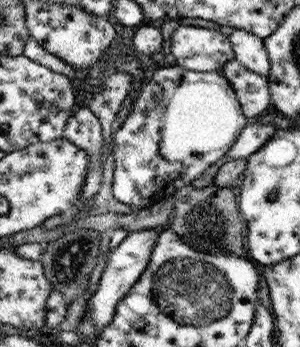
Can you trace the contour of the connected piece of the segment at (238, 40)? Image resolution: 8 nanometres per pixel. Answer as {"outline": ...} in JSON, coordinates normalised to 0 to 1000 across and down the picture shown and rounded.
{"outline":[[[780,84],[763,104],[783,170],[827,202],[847,205],[893,228],[903,179],[877,112],[813,84]]]}

